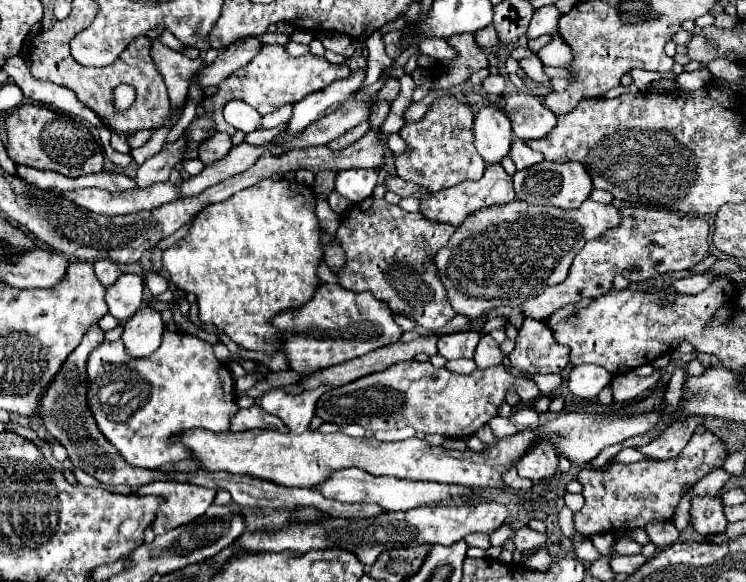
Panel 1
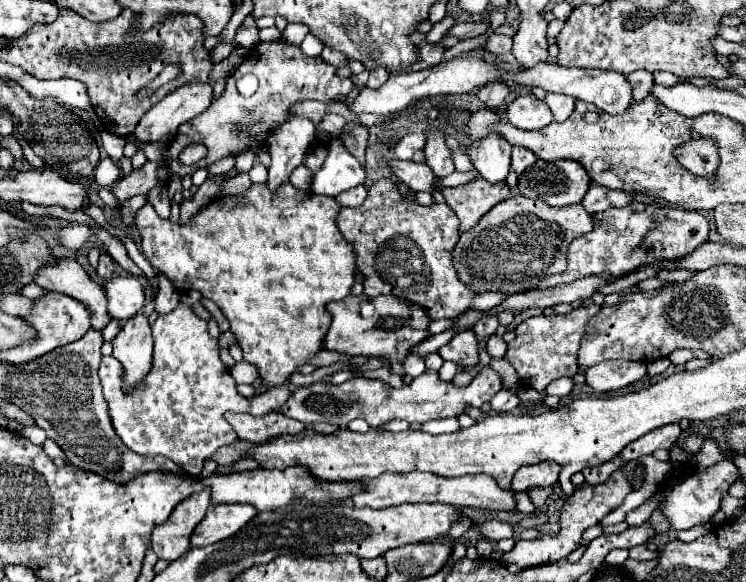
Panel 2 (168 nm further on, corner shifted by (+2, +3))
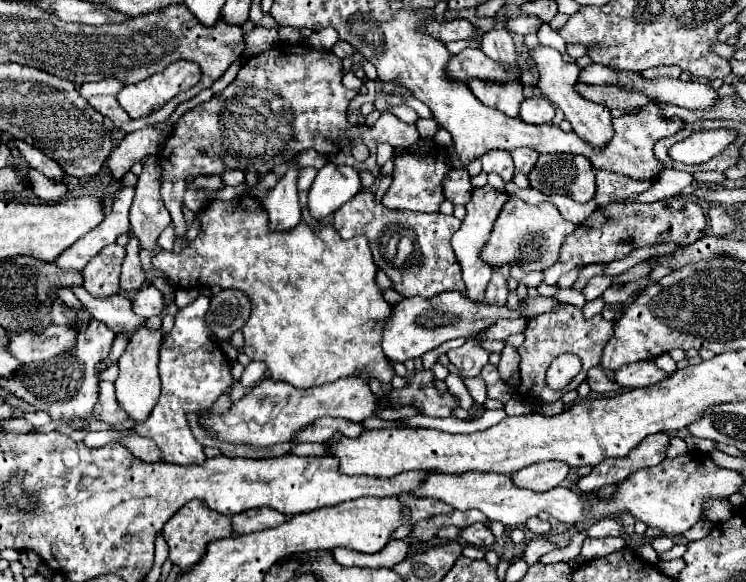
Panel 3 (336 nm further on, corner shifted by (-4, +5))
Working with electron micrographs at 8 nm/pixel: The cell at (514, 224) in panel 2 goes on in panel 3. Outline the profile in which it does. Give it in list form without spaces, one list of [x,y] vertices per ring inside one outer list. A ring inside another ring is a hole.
[[[510,198],[500,212],[492,236],[484,246],[484,262],[490,266],[504,266],[504,264],[518,264],[522,270],[544,270],[556,262],[560,246],[564,238],[574,230],[574,224],[564,220],[558,208],[550,202],[542,202],[538,206],[530,206],[520,198]]]

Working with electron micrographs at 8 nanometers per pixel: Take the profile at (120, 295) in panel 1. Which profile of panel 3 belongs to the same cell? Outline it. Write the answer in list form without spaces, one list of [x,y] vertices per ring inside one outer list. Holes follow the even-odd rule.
[[[148,284],[146,288],[140,288],[140,292],[136,292],[132,300],[132,308],[138,316],[150,318],[150,316],[160,316],[166,308],[166,302],[164,296],[152,284]]]

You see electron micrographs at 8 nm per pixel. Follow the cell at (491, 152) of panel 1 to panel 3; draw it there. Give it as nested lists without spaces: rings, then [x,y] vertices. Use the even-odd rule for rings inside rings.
[[[492,150],[492,152],[486,152],[480,160],[482,160],[482,168],[484,168],[486,174],[496,172],[498,176],[502,176],[504,182],[512,180],[512,176],[514,176],[514,164],[512,164],[512,158],[510,158],[508,152]]]

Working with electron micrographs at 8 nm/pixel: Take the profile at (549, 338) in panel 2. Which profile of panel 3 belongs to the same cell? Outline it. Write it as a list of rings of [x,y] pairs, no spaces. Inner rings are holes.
[[[566,304],[566,308],[562,308],[562,306],[556,308],[556,312],[538,316],[536,320],[530,320],[528,330],[524,332],[526,340],[518,348],[518,354],[520,354],[520,386],[518,386],[518,392],[524,398],[534,398],[534,400],[542,400],[542,402],[560,400],[566,394],[566,390],[550,390],[544,384],[544,376],[546,376],[546,370],[548,370],[550,362],[564,352],[572,352],[572,354],[580,356],[580,360],[582,360],[580,374],[570,382],[570,390],[576,390],[580,386],[580,382],[586,380],[588,368],[600,364],[602,350],[614,334],[612,328],[614,328],[614,322],[604,320],[600,314],[594,316],[594,318],[584,320],[584,316],[580,316],[580,308],[570,306],[570,304]]]

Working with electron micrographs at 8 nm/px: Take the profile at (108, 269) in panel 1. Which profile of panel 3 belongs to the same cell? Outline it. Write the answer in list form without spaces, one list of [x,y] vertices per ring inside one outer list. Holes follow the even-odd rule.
[[[118,244],[104,246],[90,264],[80,272],[84,276],[84,288],[96,296],[106,298],[120,292],[118,278],[120,278],[120,266],[126,256],[126,248]]]

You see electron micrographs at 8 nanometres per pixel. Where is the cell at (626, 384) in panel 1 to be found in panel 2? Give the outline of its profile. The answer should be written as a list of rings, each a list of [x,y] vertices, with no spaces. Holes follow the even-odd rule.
[[[658,358],[658,360],[654,360],[654,362],[648,362],[648,376],[654,378],[654,376],[662,374],[668,366],[670,366],[670,360],[668,360],[668,358]]]

